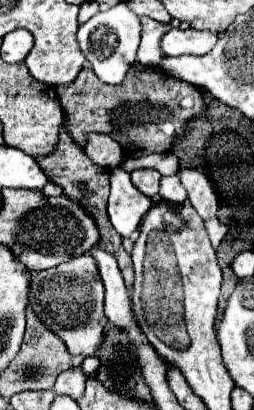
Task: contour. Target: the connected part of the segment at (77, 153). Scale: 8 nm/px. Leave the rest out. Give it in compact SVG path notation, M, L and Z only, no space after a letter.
M66 124L60 126L60 134L58 134L58 144L54 146L52 154L48 156L38 156L36 162L42 166L44 174L48 176L50 182L62 186L64 194L68 198L72 198L74 202L78 202L88 214L94 216L96 224L98 224L98 230L100 230L100 242L98 246L110 254L116 256L118 260L118 266L122 270L122 276L124 276L124 282L126 282L126 288L130 290L132 288L132 282L134 282L134 272L132 272L132 260L130 256L126 254L124 246L122 246L122 236L110 226L110 220L108 220L108 212L106 212L106 200L108 200L108 192L110 192L110 172L94 162L90 162L90 158L86 158L84 150L74 142L70 140L70 134L66 130Z

